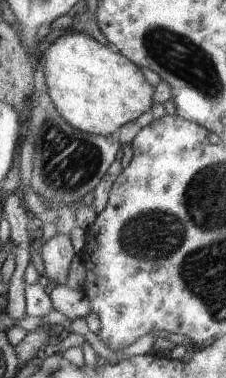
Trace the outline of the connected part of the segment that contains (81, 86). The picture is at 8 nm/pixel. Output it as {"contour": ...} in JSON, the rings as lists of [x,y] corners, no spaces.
{"contour":[[[69,32],[71,33],[57,39],[41,53],[39,61],[45,75],[47,94],[60,115],[72,127],[89,134],[116,136],[122,125],[138,119],[144,112],[151,111],[155,87],[146,80],[142,70],[133,61],[112,45],[104,45],[80,32]]]}

